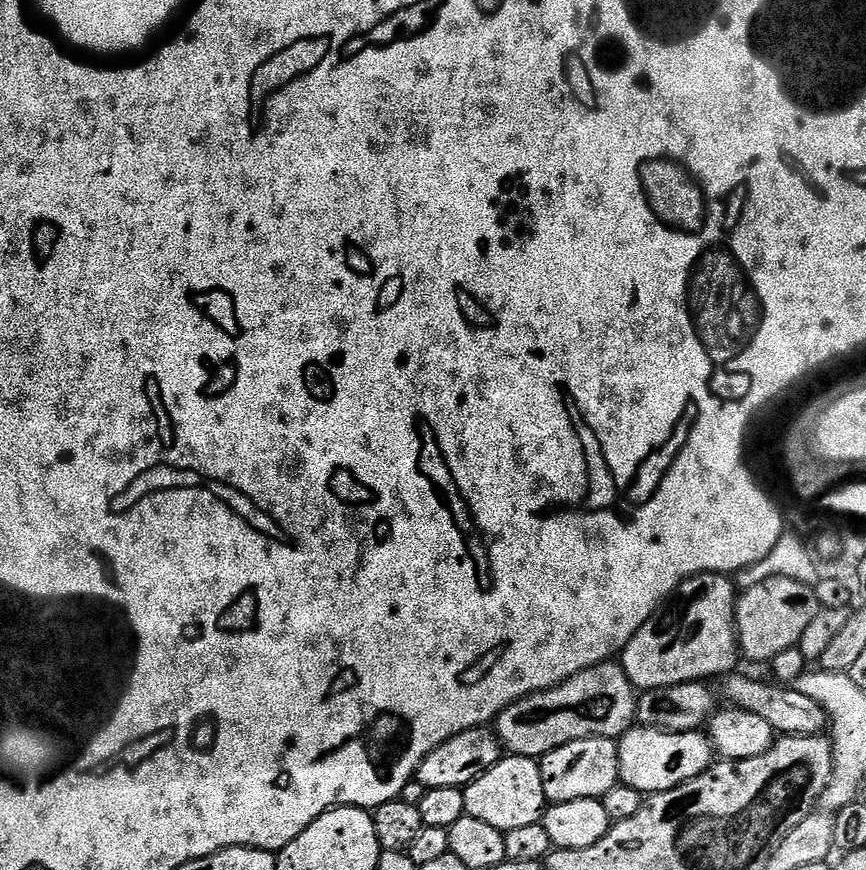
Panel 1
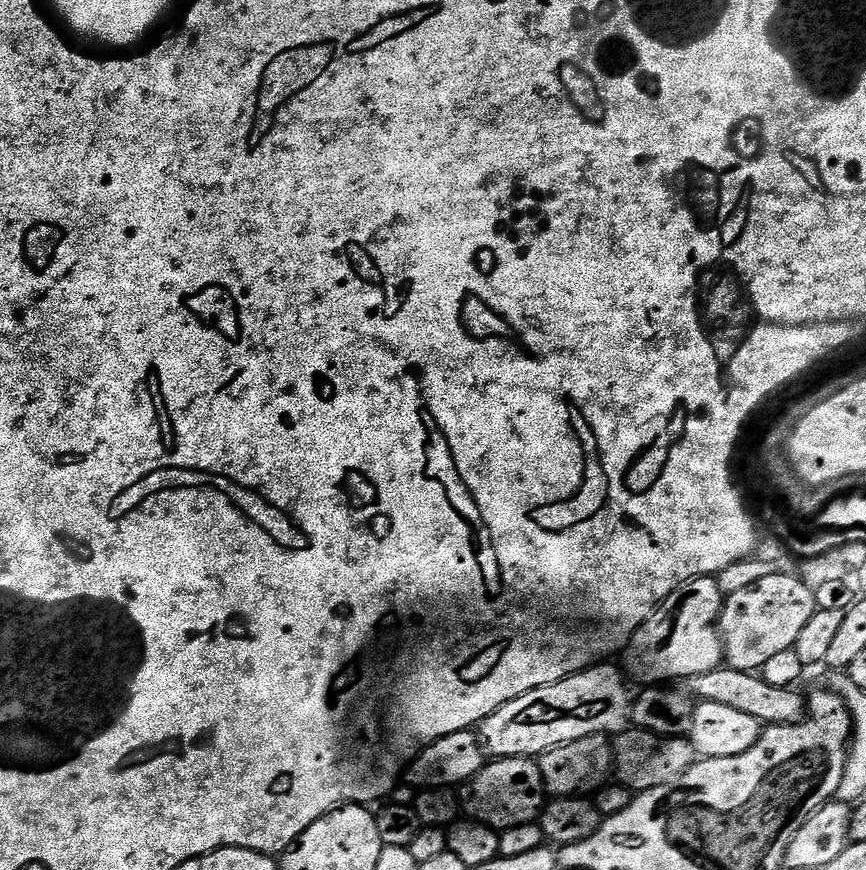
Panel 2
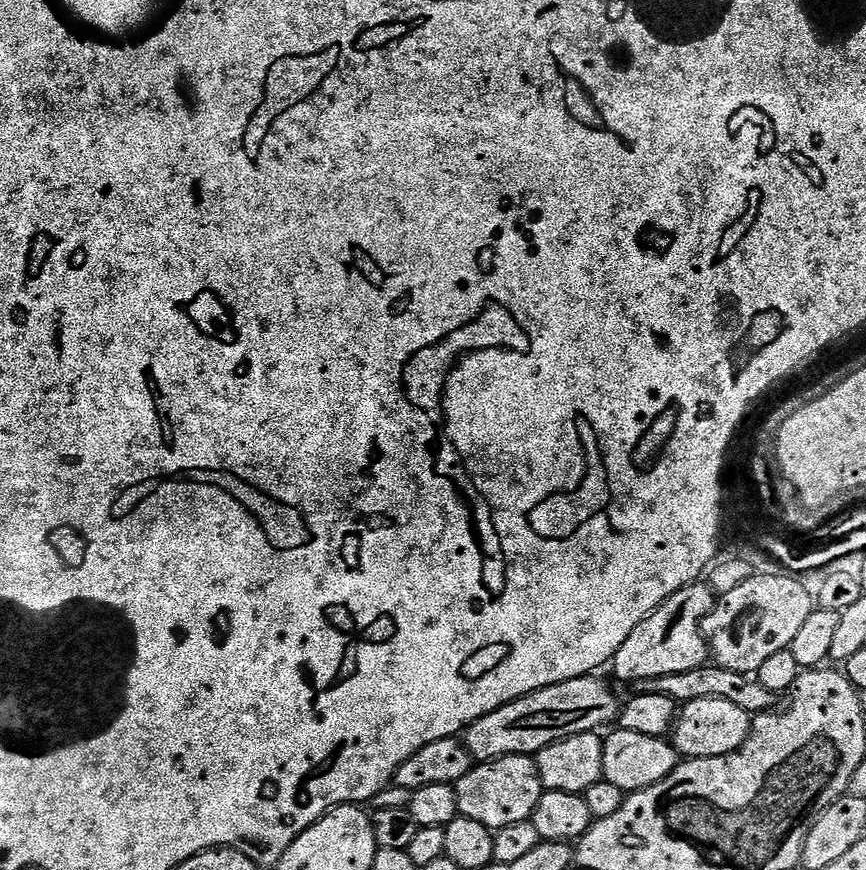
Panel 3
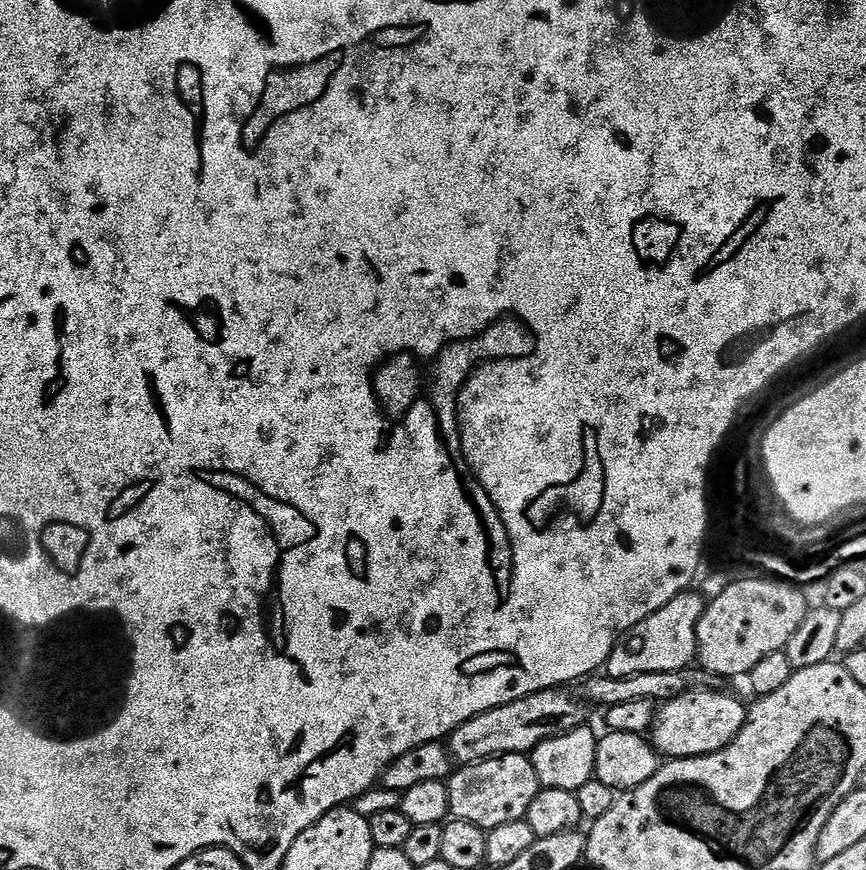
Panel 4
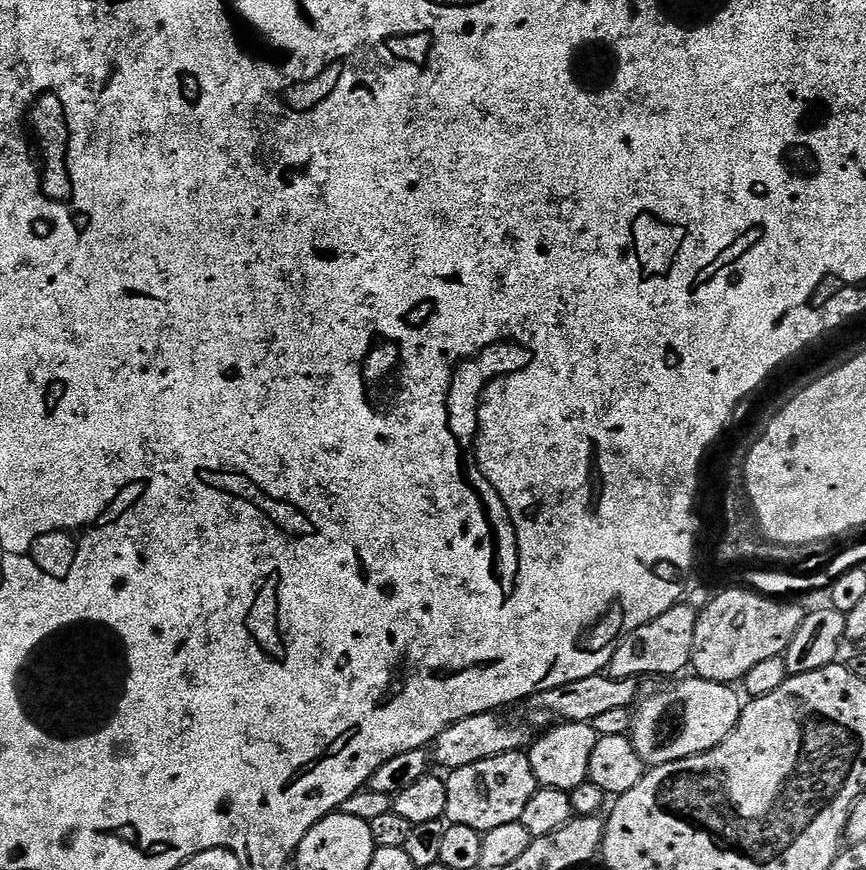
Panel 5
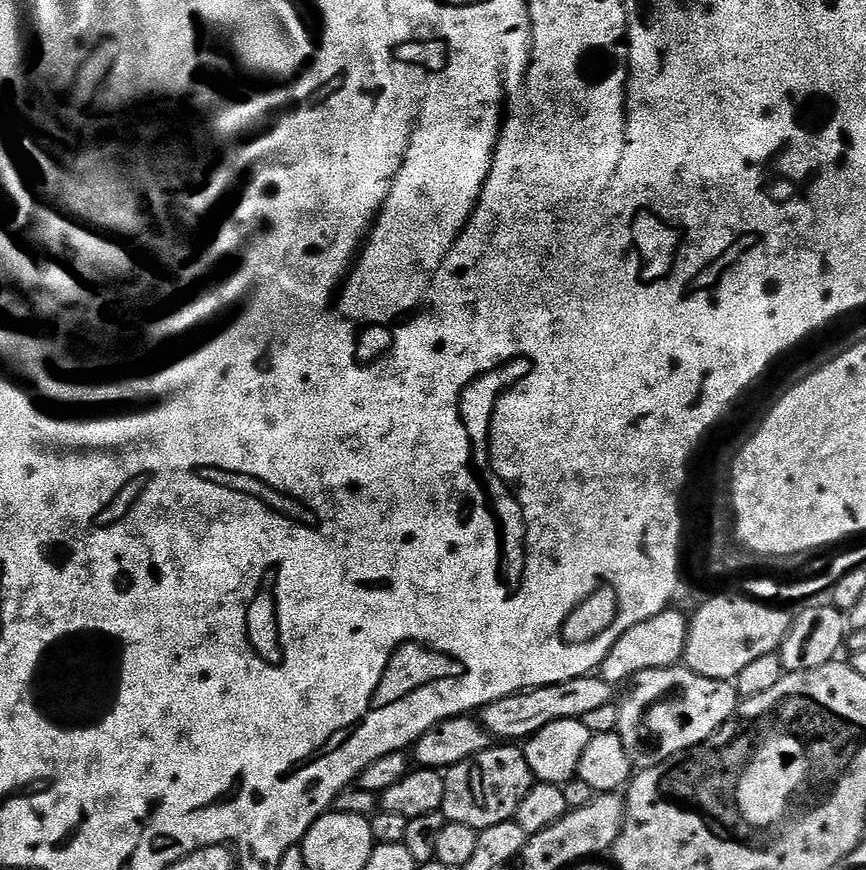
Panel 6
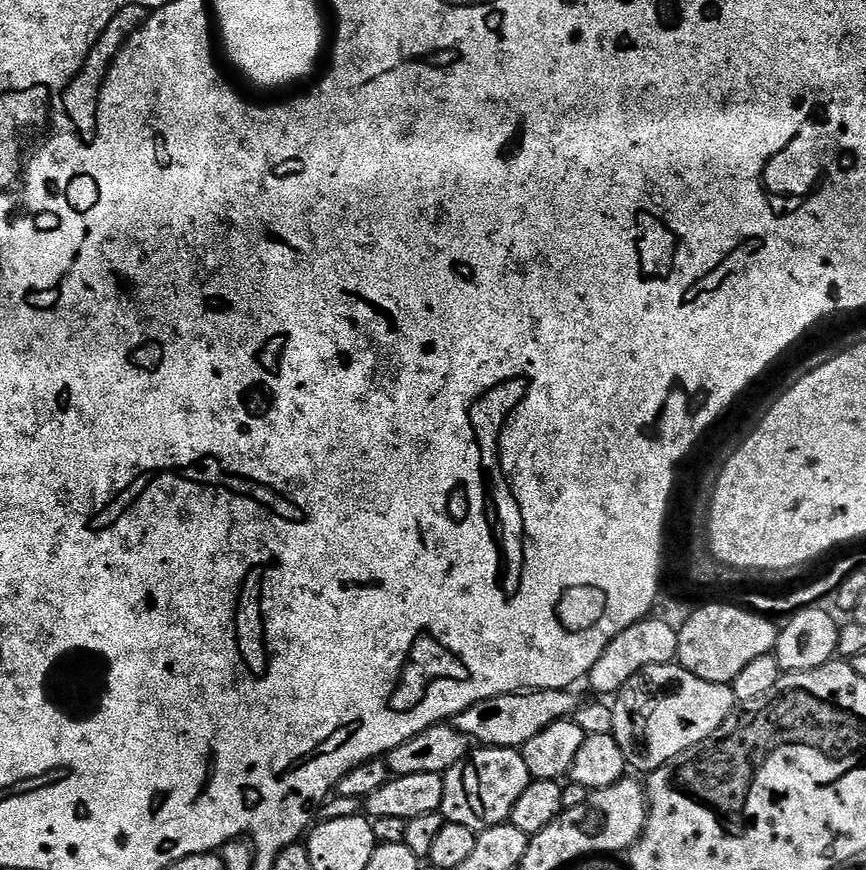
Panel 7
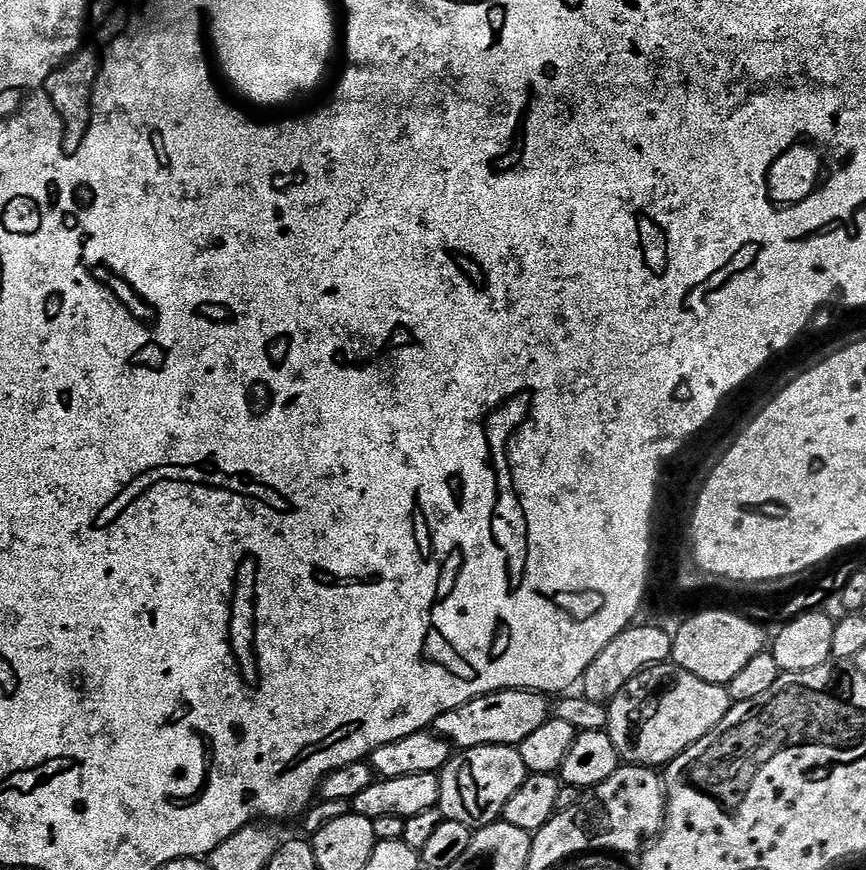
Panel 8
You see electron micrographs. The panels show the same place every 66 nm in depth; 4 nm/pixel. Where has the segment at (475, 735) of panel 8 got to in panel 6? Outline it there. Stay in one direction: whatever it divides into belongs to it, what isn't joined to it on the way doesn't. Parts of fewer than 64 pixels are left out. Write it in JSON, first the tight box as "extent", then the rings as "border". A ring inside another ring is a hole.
{"extent":[478,674,613,742],"border":[[[596,674],[579,676],[570,682],[551,684],[541,688],[533,688],[522,692],[515,692],[501,700],[495,700],[479,709],[478,719],[480,727],[485,728],[489,737],[500,742],[524,742],[542,726],[550,726],[550,722],[559,720],[579,720],[593,710],[599,710],[602,706],[613,703],[613,685],[608,684]]]}

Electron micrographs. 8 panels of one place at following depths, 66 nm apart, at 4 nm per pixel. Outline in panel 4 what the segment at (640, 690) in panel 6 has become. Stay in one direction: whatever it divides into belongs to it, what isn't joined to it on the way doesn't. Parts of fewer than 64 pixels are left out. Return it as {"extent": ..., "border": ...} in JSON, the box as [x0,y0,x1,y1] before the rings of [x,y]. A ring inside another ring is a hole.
{"extent":[650,687,748,760],"border":[[[697,687],[683,692],[678,698],[663,701],[655,709],[650,729],[650,743],[661,757],[685,760],[691,756],[714,754],[736,740],[736,735],[748,717],[748,708],[728,692],[711,692]]]}

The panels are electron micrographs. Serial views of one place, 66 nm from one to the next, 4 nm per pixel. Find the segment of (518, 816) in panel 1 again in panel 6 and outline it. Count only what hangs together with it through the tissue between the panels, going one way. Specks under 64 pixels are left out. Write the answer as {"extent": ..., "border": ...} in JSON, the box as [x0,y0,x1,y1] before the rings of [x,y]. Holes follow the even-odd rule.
{"extent":[440,746,533,830],"border":[[[490,746],[468,762],[458,762],[447,769],[440,811],[450,824],[465,824],[477,830],[498,826],[515,817],[518,806],[522,806],[522,798],[530,794],[533,783],[530,762],[526,762],[523,747]]]}

